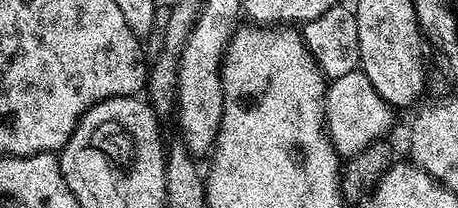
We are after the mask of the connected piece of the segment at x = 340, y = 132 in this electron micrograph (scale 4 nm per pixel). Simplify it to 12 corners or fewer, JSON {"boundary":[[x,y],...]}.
{"boundary":[[360,69],[328,83],[325,125],[342,159],[393,126]]}

